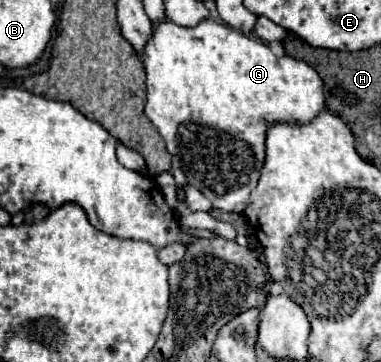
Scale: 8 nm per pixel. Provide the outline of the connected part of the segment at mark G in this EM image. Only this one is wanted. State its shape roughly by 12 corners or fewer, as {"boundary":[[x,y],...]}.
{"boundary":[[202,19],[152,25],[144,113],[244,213],[266,127],[324,109],[308,63]]}

